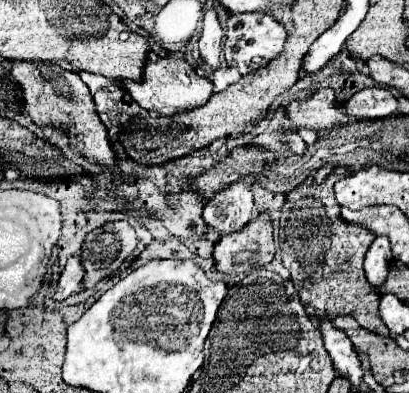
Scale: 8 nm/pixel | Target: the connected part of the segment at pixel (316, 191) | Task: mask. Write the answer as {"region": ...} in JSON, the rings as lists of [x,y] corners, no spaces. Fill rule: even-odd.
{"region":[[[345,166],[333,168],[321,184],[309,178],[287,192],[279,220],[281,260],[291,272],[301,302],[315,306],[319,318],[351,314],[363,328],[389,336],[389,328],[385,328],[377,310],[381,296],[375,294],[363,274],[363,258],[375,236],[369,228],[361,228],[361,224],[345,224],[339,214],[341,206],[333,196],[333,184],[349,174],[351,170]]]}

